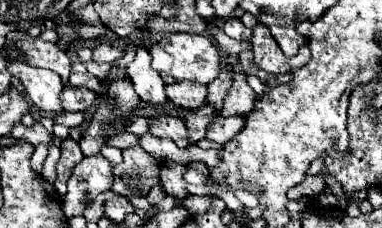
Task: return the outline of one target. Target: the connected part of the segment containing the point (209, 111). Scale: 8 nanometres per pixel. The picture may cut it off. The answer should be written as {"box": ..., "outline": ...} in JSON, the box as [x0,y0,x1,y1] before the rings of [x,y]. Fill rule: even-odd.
{"box":[186,105,214,145],"outline":[[[204,105],[200,109],[194,109],[186,115],[186,127],[188,127],[188,141],[196,145],[200,139],[206,137],[206,127],[214,119],[214,107]]]}

